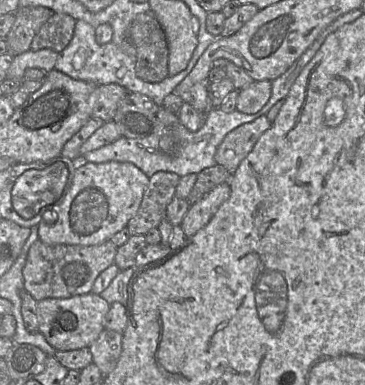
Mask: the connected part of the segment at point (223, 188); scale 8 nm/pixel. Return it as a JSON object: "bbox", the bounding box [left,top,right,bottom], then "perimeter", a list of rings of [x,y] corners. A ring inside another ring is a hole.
{"bbox":[180,183,230,236],"perimeter":[[[222,183],[213,188],[199,201],[190,205],[180,224],[186,236],[193,236],[202,229],[218,208],[228,200],[230,193],[230,183]]]}

